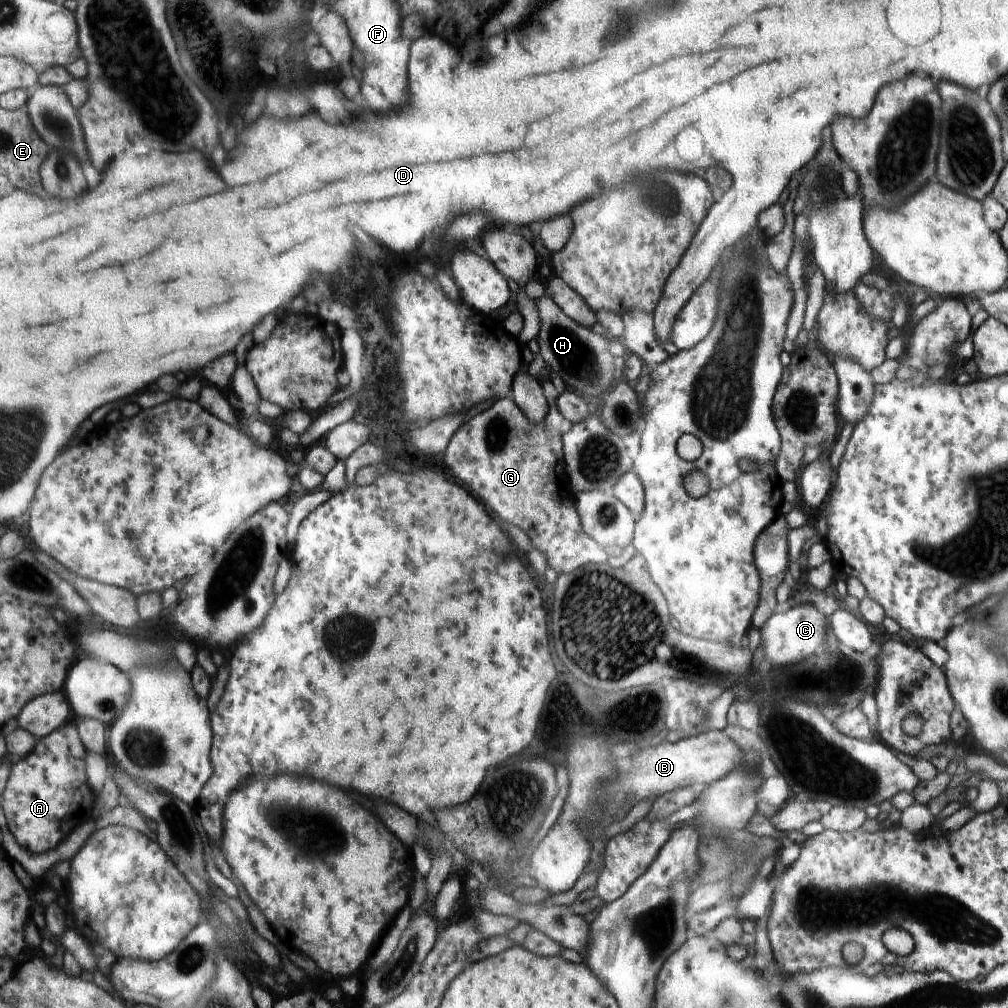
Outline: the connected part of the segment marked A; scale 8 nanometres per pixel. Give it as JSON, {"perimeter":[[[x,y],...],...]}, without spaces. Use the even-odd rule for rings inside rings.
{"perimeter":[[[70,724],[49,737],[40,738],[36,749],[28,757],[19,758],[14,764],[9,786],[1,801],[14,835],[30,851],[46,853],[55,849],[71,833],[94,818],[93,808],[98,798],[90,785],[87,770],[88,756],[88,749],[80,738],[79,726]]]}

